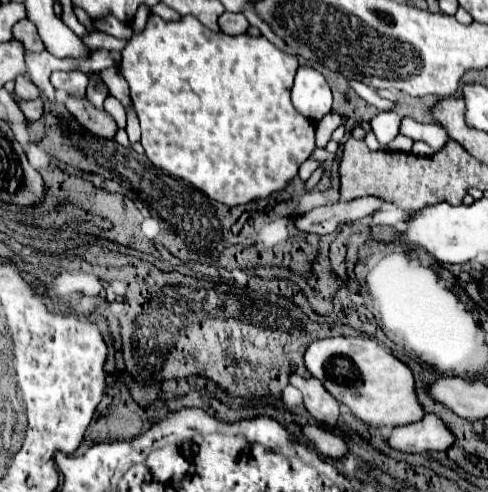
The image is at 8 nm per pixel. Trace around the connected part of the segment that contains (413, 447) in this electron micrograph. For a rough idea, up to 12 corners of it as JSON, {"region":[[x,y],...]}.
{"region":[[436,415],[394,427],[388,447],[402,453],[444,451],[452,435]]}

